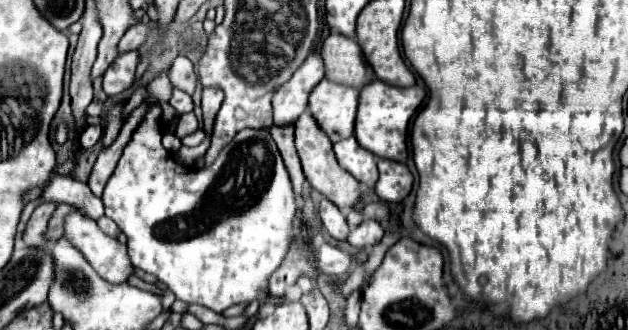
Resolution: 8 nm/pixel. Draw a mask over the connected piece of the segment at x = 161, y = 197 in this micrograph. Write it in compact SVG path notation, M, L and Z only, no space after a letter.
M158 107L148 109L148 115L124 147L118 167L102 193L106 217L110 217L128 237L126 247L130 263L156 275L176 299L204 305L216 313L238 303L252 303L268 289L270 275L288 255L294 237L294 221L298 221L292 185L276 143L266 129L242 129L226 147L222 147L212 165L202 169L180 167L172 153L160 143L160 113L162 109Z

